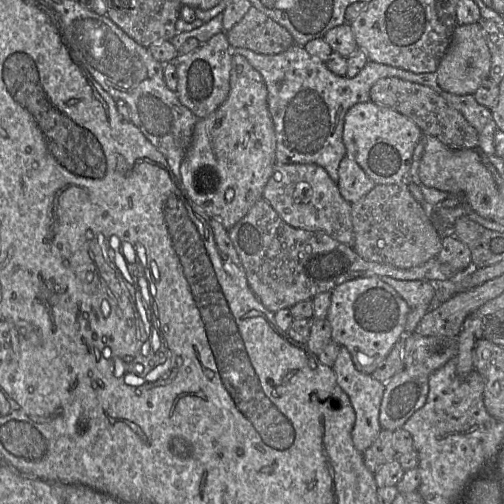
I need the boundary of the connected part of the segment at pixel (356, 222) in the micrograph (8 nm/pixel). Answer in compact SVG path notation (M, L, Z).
M403 182L401 184L376 185L366 196L351 205L352 224L355 235L355 245L353 249L365 260L387 264L401 269L410 269L420 266L428 260L436 258L438 256L441 250L442 235L440 234L435 223L431 219L430 211L427 212L425 208L415 200L408 188L408 185L409 183L406 182Z

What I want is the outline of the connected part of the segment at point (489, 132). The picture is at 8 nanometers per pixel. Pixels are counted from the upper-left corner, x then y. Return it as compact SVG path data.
M293 44L286 51L268 55L259 54L245 48L232 48L232 55L243 56L249 64L260 73L267 87L267 103L276 136L276 164L315 164L323 167L330 178L337 183L339 180L338 168L344 157L346 148L343 143L344 119L347 111L357 103L370 101L370 90L376 81L381 78L397 77L410 82L422 84L432 88L441 95L450 105L458 110L473 126L478 134L478 145L488 156L495 156L494 135L498 130L489 108L479 104L472 94L455 95L444 91L437 82L435 72L414 73L401 68L380 64L368 60L361 71L354 77L338 76L331 72L324 62L311 56L304 47Z

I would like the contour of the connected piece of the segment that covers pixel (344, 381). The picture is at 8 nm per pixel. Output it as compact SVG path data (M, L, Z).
M340 346L337 359L332 366L336 374L337 383L347 393L356 413L356 420L352 430L352 440L356 449L365 452L376 440L383 429L379 422L381 402L385 390L385 383L373 378L371 374L360 372L352 359L348 349Z

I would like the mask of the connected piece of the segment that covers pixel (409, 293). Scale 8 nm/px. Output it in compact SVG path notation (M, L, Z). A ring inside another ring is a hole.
M382 276L380 279L391 286L409 305L405 335L413 333L421 318L431 308L436 283L427 280L400 280L389 276Z

